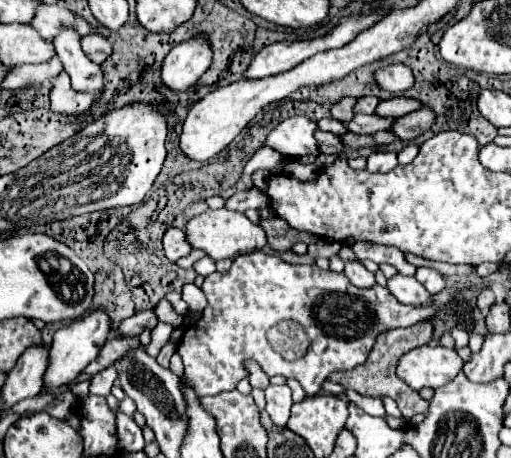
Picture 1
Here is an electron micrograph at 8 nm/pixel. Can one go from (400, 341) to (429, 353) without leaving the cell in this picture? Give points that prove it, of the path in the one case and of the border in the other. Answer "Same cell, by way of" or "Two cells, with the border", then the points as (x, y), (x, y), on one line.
Two cells, with the border (418, 391), (412, 390), (410, 386), (396, 376), (396, 368), (398, 367), (399, 359), (404, 354), (418, 346), (429, 344), (433, 340)

